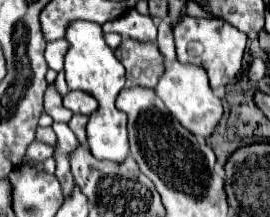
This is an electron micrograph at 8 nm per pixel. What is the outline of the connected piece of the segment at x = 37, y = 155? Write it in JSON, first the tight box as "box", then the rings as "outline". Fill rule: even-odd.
{"box":[23,142,53,164],"outline":[[[31,142],[31,146],[27,148],[25,156],[23,156],[23,164],[31,164],[31,162],[43,162],[45,158],[53,156],[53,148],[49,148],[43,142]]]}

